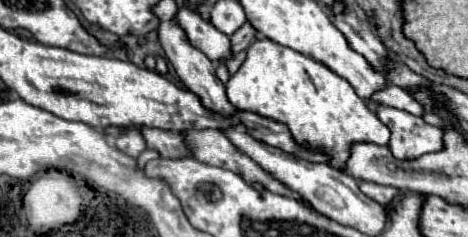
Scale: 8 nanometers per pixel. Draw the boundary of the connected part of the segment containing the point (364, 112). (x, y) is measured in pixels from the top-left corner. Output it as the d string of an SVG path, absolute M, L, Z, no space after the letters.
M258 38L248 46L246 60L242 62L240 70L226 84L226 94L234 108L252 110L260 116L272 118L276 122L284 122L284 124L288 124L292 136L298 142L310 142L312 146L324 148L328 154L332 154L332 160L334 160L334 162L330 162L332 168L344 166L344 162L350 154L352 142L388 144L388 140L390 140L390 130L378 120L376 112L368 110L368 106L358 98L356 90L352 88L352 84L348 80L334 74L322 62L318 62L306 54L300 54L292 48L280 46L280 44L272 42L270 38Z

